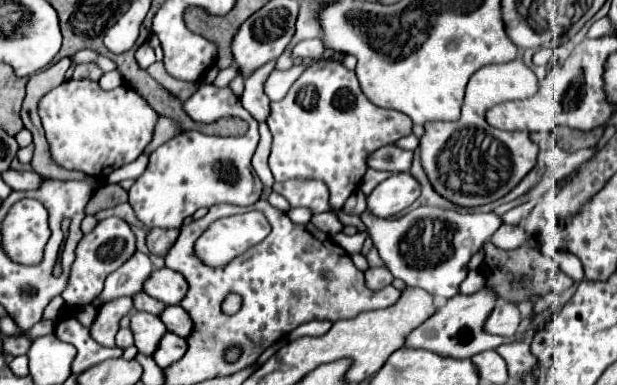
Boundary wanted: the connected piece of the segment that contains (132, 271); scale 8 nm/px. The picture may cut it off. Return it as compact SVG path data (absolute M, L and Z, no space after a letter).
M136 251L120 269L116 269L114 273L108 275L104 291L92 301L92 305L102 305L106 301L112 301L114 297L134 297L134 293L142 291L142 285L146 281L146 277L150 277L152 273L152 263L150 257L142 251Z

